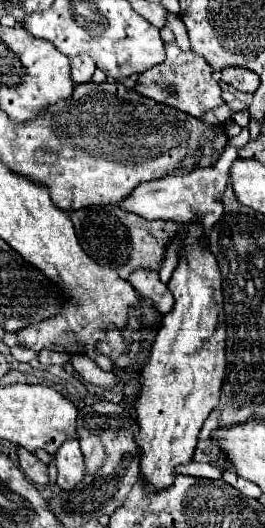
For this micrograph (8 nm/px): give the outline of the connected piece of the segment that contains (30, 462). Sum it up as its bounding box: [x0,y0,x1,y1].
[17,447,49,485]

